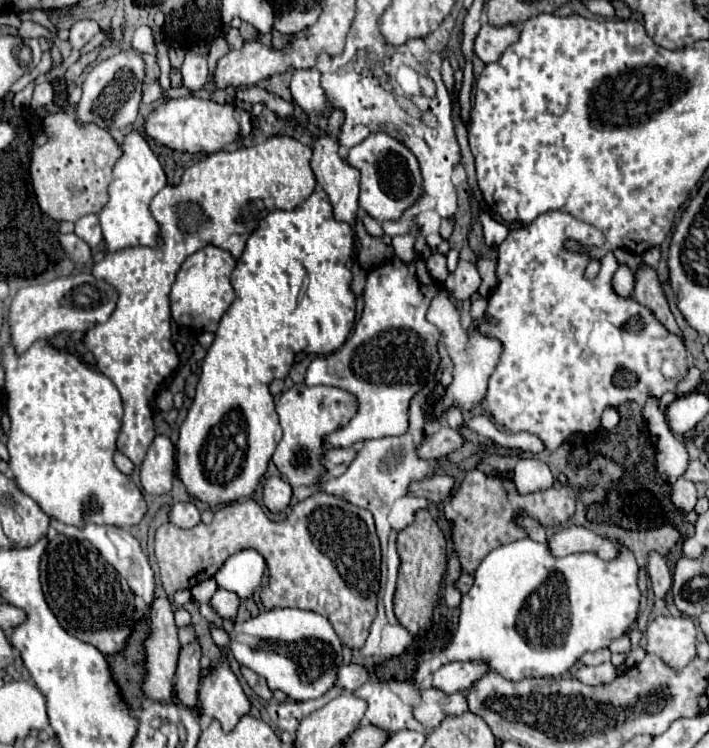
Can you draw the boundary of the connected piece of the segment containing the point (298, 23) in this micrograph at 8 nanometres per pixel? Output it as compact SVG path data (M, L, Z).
M321 7L317 9L311 9L311 11L289 11L289 13L283 13L281 17L275 17L275 29L279 33L295 33L295 31L301 31L309 25L313 25L313 21L317 21L321 13Z

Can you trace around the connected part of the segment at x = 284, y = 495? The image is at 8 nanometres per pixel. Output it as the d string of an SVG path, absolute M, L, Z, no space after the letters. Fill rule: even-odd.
M269 477L263 487L263 501L271 513L285 511L291 501L291 485L281 477Z

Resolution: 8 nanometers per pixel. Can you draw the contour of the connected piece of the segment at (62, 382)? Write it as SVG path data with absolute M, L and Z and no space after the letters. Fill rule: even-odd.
M49 339L35 341L25 353L17 353L13 343L7 343L1 353L1 367L5 371L5 413L11 419L11 433L7 439L9 469L15 485L29 495L49 517L59 519L65 525L83 527L83 509L91 503L97 515L91 515L93 523L135 527L147 513L147 503L139 487L131 477L123 475L115 463L113 453L117 451L117 435L121 431L123 403L117 387L102 373L92 369L81 358L65 349L57 349Z

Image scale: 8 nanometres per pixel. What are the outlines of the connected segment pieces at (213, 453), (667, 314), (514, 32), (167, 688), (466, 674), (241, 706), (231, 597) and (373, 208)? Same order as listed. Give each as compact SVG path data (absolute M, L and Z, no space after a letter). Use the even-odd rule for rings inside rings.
M321 187L295 209L275 209L259 221L243 255L237 259L231 275L237 297L219 321L215 341L203 359L197 395L179 429L177 477L193 499L213 509L221 503L249 497L257 489L281 439L269 385L273 379L289 375L297 353L329 355L345 343L355 323L351 265L353 229L349 223L333 217L333 207ZM265 253L293 257L293 261L301 261L305 269L301 297L297 297L297 305L293 305L289 313L281 313L281 317L277 317L277 313L273 313L273 317L261 317L257 273L261 273L261 257L265 257Z
M641 263L639 271L637 271L637 279L635 279L635 291L633 297L637 301L641 301L641 305L645 305L647 309L651 309L655 313L655 317L675 335L681 337L681 329L675 323L675 317L669 309L667 297L663 293L661 281L657 277L657 271L645 263Z
M481 23L481 31L475 39L475 55L483 63L493 63L501 59L501 53L517 41L521 31L515 25L505 27L493 27L489 23Z
M169 597L155 599L151 605L151 623L153 631L145 639L145 649L147 649L147 679L143 685L143 691L149 699L169 699L173 695L173 675L177 669L179 651L181 645L177 641L177 627L173 621L173 603Z
M453 661L433 673L433 685L445 693L469 691L485 673L489 673L487 661Z
M223 661L205 677L199 689L199 705L207 717L221 723L223 731L233 731L239 719L251 709L241 683L229 669L227 661Z
M217 589L215 595L211 597L211 603L213 603L213 609L217 611L217 615L221 615L223 619L237 615L239 597L235 593L225 593L225 589Z
M373 133L361 145L349 149L347 163L361 171L359 205L377 221L399 219L401 213L421 195L421 173L415 155L387 133Z

